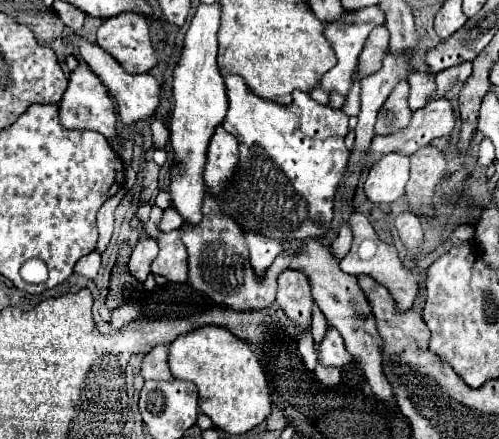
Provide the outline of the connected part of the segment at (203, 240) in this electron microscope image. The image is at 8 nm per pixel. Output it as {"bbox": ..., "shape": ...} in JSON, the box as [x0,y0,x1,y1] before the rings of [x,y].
{"bbox":[181,196,297,310],"shape":[[[205,196],[203,200],[203,218],[199,226],[185,224],[181,232],[181,240],[187,246],[189,252],[189,284],[209,296],[213,302],[229,306],[233,310],[261,310],[275,302],[277,292],[277,276],[289,266],[289,258],[297,256],[297,250],[285,248],[275,262],[265,270],[261,278],[257,278],[251,262],[249,262],[249,248],[245,242],[243,230],[231,220],[221,214],[219,204],[213,200],[213,196]]]}

